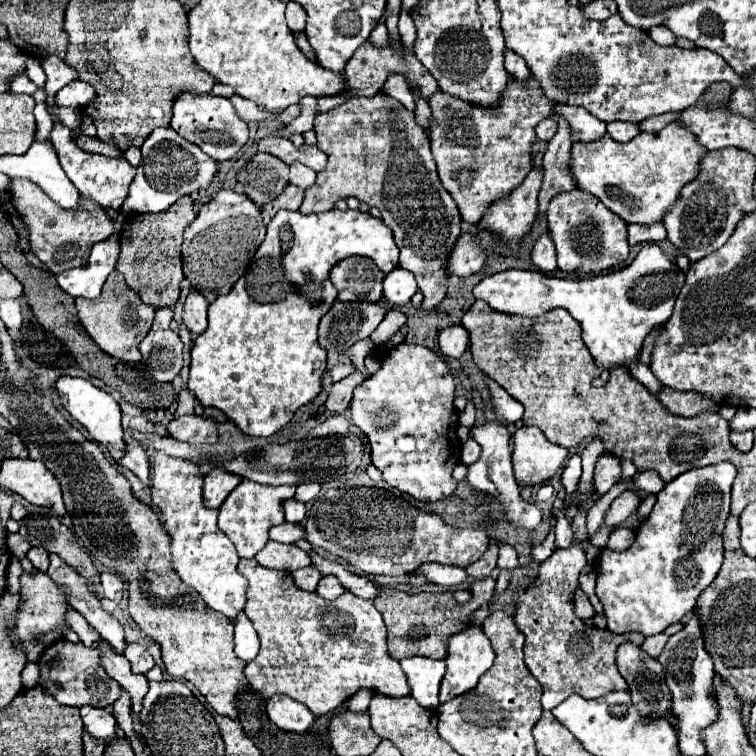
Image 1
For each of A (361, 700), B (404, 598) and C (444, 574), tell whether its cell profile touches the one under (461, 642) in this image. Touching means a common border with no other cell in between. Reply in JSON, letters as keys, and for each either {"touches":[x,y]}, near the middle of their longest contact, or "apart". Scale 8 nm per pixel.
{"A":"apart","B":{"touches":[453,636]},"C":"apart"}

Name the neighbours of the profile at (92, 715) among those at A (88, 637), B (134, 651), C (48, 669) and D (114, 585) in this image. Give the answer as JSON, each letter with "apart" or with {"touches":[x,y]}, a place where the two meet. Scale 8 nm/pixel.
{"A":"apart","B":"apart","C":{"touches":[92,706]},"D":"apart"}

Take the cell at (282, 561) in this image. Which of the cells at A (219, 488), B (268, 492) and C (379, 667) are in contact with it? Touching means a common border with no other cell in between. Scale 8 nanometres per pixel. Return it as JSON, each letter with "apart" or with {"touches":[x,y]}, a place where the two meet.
{"A":"apart","B":{"touches":[262,547]},"C":{"touches":[270,567]}}

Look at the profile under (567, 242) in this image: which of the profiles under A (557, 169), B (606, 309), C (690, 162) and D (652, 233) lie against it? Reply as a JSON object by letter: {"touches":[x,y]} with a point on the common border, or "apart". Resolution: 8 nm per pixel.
{"A":{"touches":[555,195]},"B":{"touches":[598,273]},"C":{"touches":[604,207]},"D":{"touches":[626,236]}}

